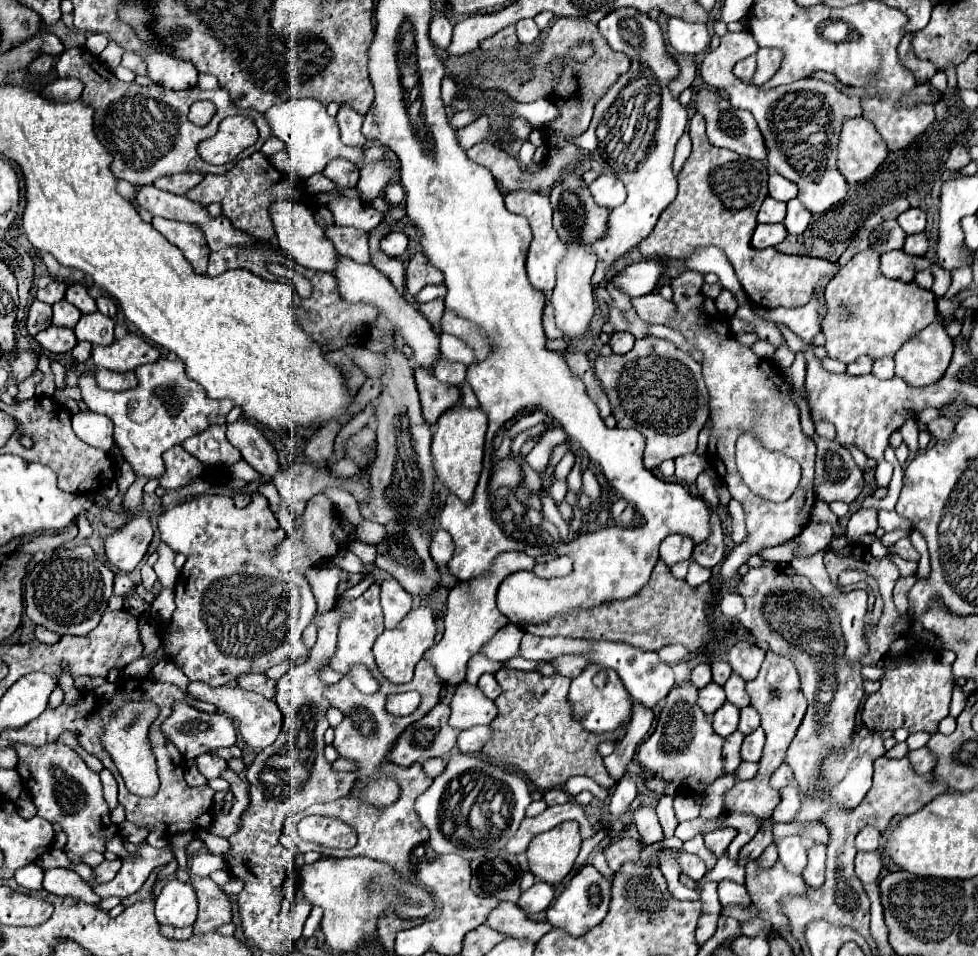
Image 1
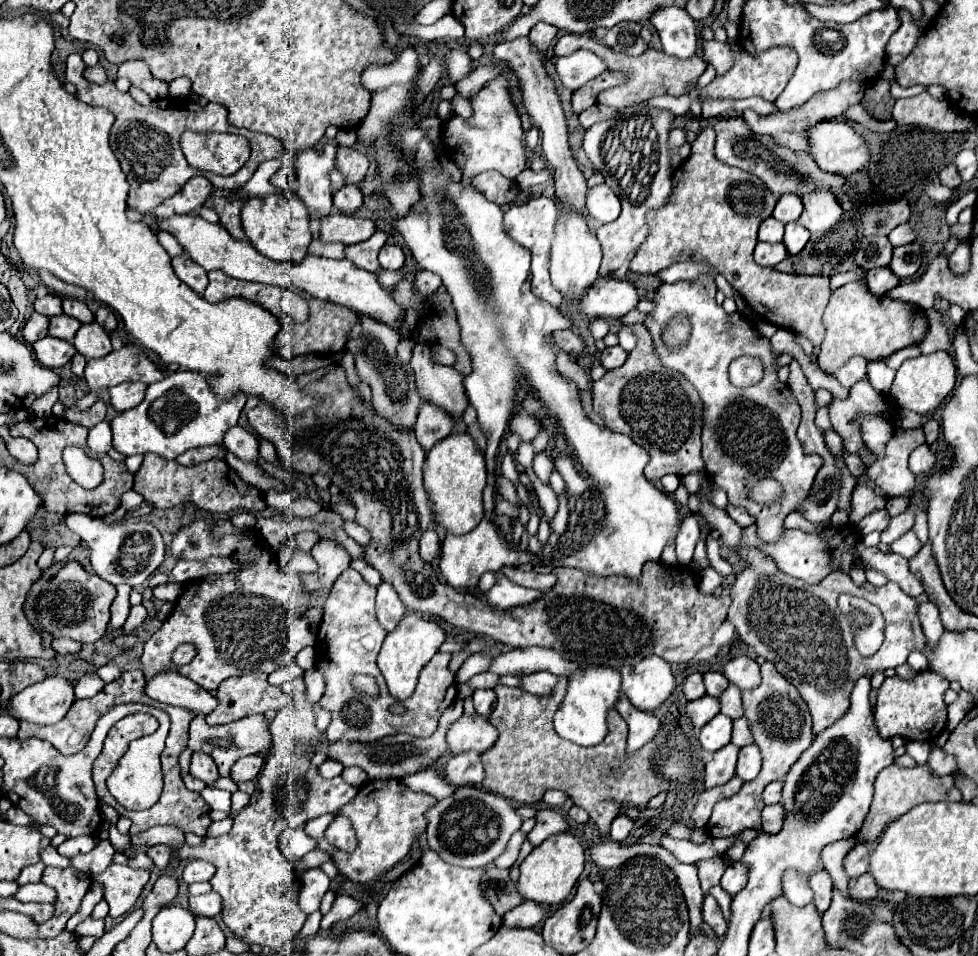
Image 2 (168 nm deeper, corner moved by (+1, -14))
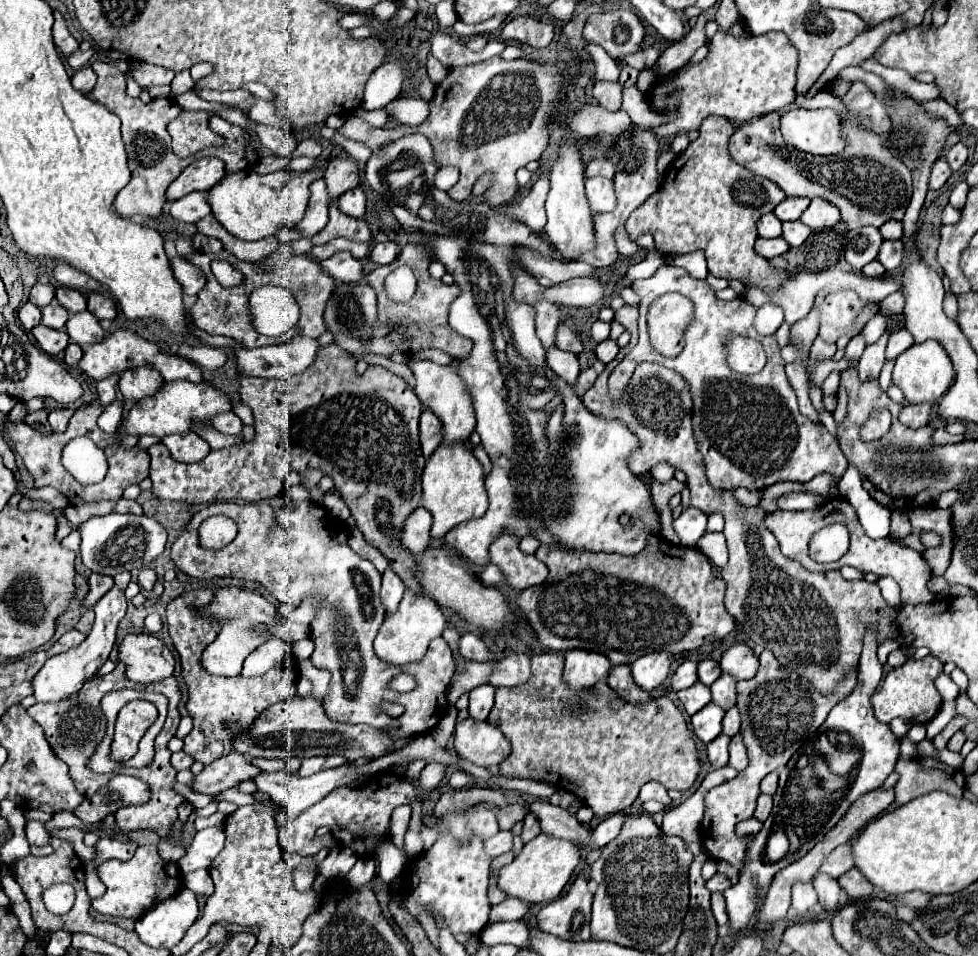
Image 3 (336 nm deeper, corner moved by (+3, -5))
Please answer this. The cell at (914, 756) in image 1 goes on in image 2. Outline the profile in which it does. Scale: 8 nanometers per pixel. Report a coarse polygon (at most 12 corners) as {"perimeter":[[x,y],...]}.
{"perimeter":[[932,750],[928,764],[940,776],[956,772],[956,758]]}

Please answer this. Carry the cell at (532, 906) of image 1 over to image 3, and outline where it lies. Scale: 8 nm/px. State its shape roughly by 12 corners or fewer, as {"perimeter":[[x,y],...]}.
{"perimeter":[[508,897],[492,907],[490,923],[520,921],[528,905]]}

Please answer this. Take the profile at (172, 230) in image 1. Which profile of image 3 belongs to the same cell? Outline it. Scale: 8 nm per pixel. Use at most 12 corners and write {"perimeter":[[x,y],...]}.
{"perimeter":[[180,255],[172,257],[174,277],[188,297],[202,291],[202,271],[186,263]]}

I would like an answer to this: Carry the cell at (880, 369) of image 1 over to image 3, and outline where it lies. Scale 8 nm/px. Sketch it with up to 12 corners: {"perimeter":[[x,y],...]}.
{"perimeter":[[876,315],[864,325],[862,337],[872,345],[886,331],[884,315]]}

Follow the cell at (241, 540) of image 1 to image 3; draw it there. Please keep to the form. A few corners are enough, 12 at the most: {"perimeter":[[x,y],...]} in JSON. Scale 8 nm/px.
{"perimeter":[[218,587],[200,613],[222,627],[202,653],[210,675],[238,675],[272,637],[306,639],[254,589]]}

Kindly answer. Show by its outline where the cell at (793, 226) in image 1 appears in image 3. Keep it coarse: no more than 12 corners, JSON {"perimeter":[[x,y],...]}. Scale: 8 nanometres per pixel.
{"perimeter":[[786,221],[782,237],[790,247],[800,247],[810,227],[800,221]]}

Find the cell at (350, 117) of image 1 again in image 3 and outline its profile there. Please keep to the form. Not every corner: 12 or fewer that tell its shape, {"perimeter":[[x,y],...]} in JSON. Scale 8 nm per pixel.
{"perimeter":[[352,157],[330,159],[324,179],[330,199],[358,187],[360,167]]}

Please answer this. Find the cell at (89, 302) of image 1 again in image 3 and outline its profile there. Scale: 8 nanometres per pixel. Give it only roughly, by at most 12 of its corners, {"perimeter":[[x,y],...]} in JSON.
{"perimeter":[[58,287],[56,299],[70,313],[86,311],[80,291]]}

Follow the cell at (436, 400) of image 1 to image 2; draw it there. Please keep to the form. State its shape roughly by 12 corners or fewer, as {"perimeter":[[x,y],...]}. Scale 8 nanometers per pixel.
{"perimeter":[[424,402],[414,432],[424,452],[452,434],[454,420]]}

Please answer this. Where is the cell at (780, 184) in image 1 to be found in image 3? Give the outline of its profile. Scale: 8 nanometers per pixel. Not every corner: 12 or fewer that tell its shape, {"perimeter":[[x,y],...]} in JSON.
{"perimeter":[[786,197],[774,215],[780,221],[796,221],[808,207],[806,197]]}

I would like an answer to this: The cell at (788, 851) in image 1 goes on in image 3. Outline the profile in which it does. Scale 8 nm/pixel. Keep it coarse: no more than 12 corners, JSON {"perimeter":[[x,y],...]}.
{"perimeter":[[794,883],[789,922],[816,917],[818,897],[812,883]]}

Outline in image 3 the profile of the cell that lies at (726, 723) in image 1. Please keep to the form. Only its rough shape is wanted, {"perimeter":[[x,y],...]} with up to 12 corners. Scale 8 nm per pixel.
{"perimeter":[[708,703],[692,715],[694,733],[710,743],[722,733],[724,709]]}

